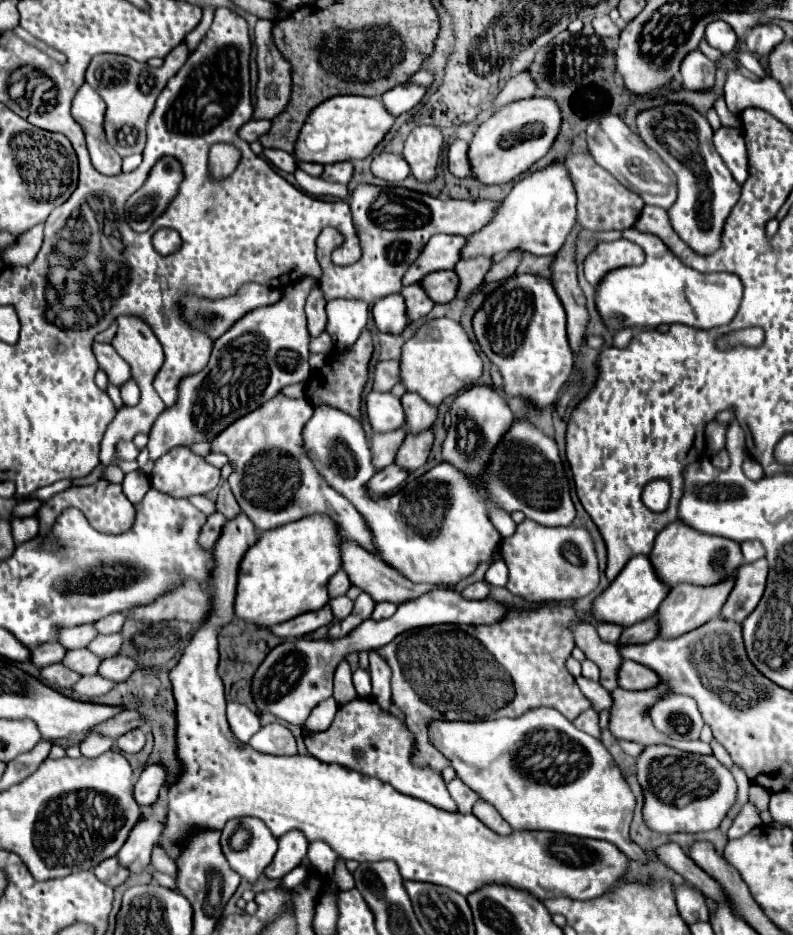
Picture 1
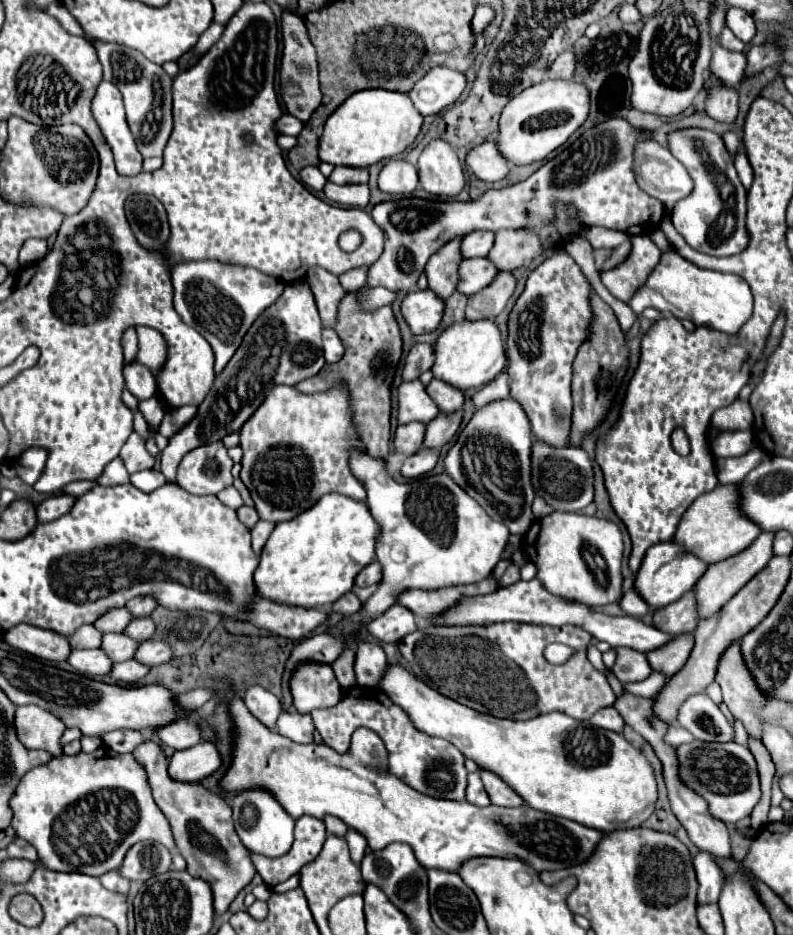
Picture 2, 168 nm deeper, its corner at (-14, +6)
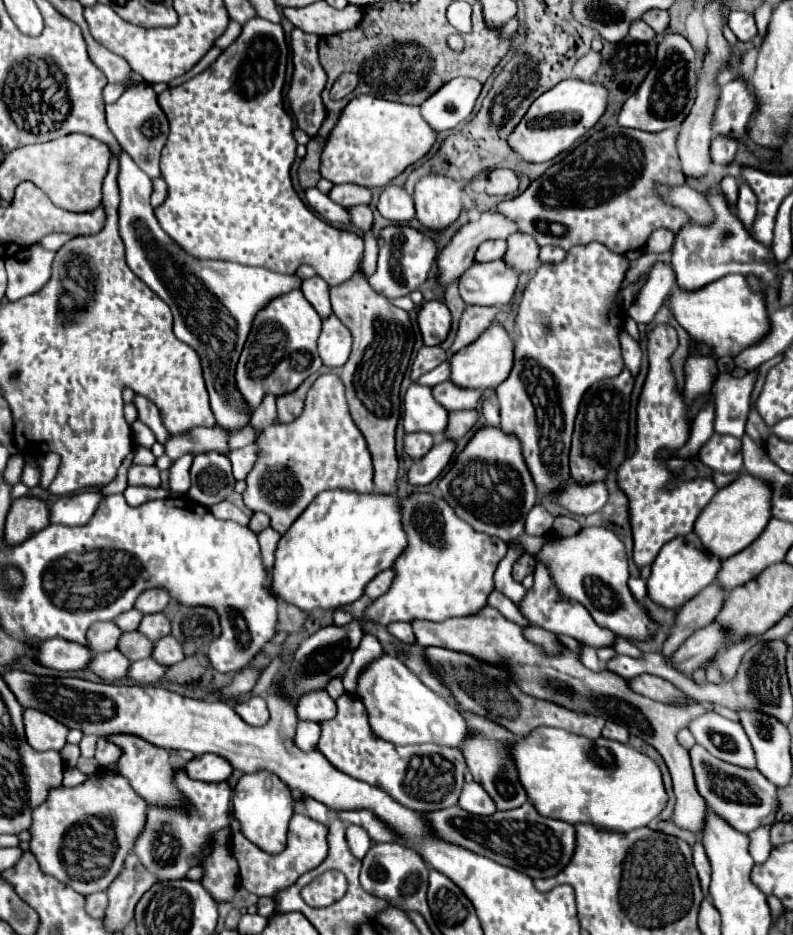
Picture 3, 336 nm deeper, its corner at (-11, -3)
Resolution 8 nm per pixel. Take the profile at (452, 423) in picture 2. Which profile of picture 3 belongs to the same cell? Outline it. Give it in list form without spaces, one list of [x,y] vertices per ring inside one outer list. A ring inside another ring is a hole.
[[[475,409],[449,413],[449,427],[447,427],[447,431],[445,431],[445,437],[453,439],[453,441],[461,439],[461,437],[477,423],[477,417],[479,417],[479,413],[477,413]]]

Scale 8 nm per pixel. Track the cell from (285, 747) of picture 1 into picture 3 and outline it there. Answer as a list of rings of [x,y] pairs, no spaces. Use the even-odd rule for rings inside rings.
[[[299,721],[299,723],[297,723],[295,743],[297,743],[299,749],[303,749],[303,751],[313,751],[313,749],[317,749],[319,737],[321,737],[321,727],[319,727],[319,723],[313,723],[313,721]]]

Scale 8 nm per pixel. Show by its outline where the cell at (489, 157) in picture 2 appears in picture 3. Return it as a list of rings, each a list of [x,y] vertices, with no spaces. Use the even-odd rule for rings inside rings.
[[[493,169],[485,187],[487,195],[511,195],[519,187],[519,179],[511,169]]]

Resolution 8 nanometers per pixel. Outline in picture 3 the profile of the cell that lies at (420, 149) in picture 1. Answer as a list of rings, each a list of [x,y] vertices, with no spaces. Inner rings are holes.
[[[427,175],[415,185],[415,209],[423,229],[439,233],[457,221],[463,189],[445,175]]]

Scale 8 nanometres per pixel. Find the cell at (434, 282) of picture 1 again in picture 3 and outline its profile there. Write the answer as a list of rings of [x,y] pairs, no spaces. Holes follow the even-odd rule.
[[[489,261],[489,263],[473,263],[471,269],[467,269],[461,277],[459,277],[459,295],[467,305],[481,305],[481,307],[503,307],[507,303],[511,303],[515,287],[519,281],[519,273],[507,263],[507,261]]]

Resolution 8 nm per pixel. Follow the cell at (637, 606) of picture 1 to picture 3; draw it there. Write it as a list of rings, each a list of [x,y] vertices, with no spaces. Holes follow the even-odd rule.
[[[691,531],[691,533],[683,535],[681,539],[673,539],[663,545],[657,559],[653,561],[651,577],[647,581],[647,593],[657,605],[669,607],[669,609],[679,609],[689,599],[693,599],[701,589],[705,589],[707,585],[711,585],[715,581],[715,577],[721,569],[721,563],[723,563],[723,559],[705,551],[701,539]]]

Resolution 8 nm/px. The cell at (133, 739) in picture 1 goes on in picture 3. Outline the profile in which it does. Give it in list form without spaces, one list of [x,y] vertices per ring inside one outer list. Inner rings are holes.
[[[99,739],[97,741],[97,751],[95,751],[95,759],[99,761],[101,767],[107,767],[107,765],[113,765],[119,761],[119,747],[115,747],[111,741],[107,739]]]

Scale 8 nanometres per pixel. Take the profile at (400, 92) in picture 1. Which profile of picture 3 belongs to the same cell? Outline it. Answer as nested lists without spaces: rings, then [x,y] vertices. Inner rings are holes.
[[[451,79],[421,105],[421,113],[437,133],[451,131],[471,115],[481,89],[483,85],[477,79]]]

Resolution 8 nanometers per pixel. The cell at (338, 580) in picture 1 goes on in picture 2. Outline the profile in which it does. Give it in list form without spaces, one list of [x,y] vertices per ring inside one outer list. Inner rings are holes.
[[[370,562],[366,568],[362,568],[362,572],[356,576],[354,584],[356,586],[372,586],[372,584],[378,584],[382,578],[382,568],[378,566],[378,562]]]

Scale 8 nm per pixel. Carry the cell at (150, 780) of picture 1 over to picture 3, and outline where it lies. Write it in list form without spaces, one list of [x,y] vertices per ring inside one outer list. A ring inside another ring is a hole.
[[[203,755],[185,763],[185,771],[197,781],[227,781],[227,777],[233,773],[233,767],[219,755]]]

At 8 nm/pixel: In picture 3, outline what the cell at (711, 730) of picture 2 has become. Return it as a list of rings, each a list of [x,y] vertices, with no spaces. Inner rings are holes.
[[[707,713],[689,725],[697,743],[713,757],[743,767],[755,769],[755,753],[741,723],[729,721],[717,713]]]

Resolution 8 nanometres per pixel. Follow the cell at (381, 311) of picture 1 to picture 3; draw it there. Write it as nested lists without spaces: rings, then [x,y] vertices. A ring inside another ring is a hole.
[[[427,301],[419,311],[419,329],[425,345],[441,345],[451,329],[451,313],[441,301]]]

